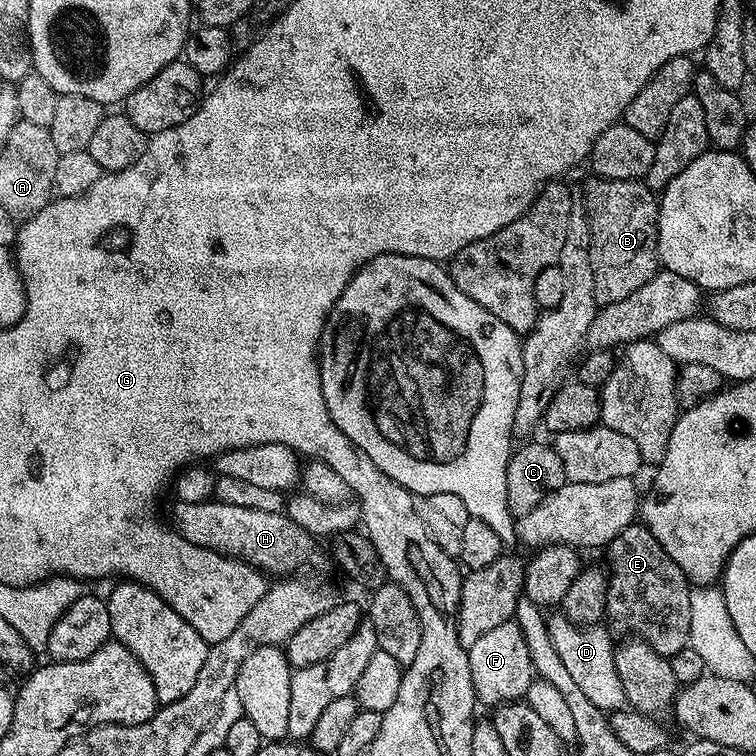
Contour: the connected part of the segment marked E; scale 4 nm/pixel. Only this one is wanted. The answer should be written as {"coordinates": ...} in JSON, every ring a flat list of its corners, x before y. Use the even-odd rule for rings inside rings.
{"coordinates":[[634,522,606,546,608,589,606,620,613,629,645,640,658,654,671,658,689,647,690,594,692,588,683,570,662,550,658,538,643,523]]}

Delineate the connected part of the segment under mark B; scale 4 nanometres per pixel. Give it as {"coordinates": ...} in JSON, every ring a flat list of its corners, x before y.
{"coordinates":[[592,178,584,188,584,209,588,211,588,225,592,231,590,262,594,274,594,294,597,305,618,302,650,282,661,267,658,254,658,214,660,206,657,193,644,180,602,180]]}

